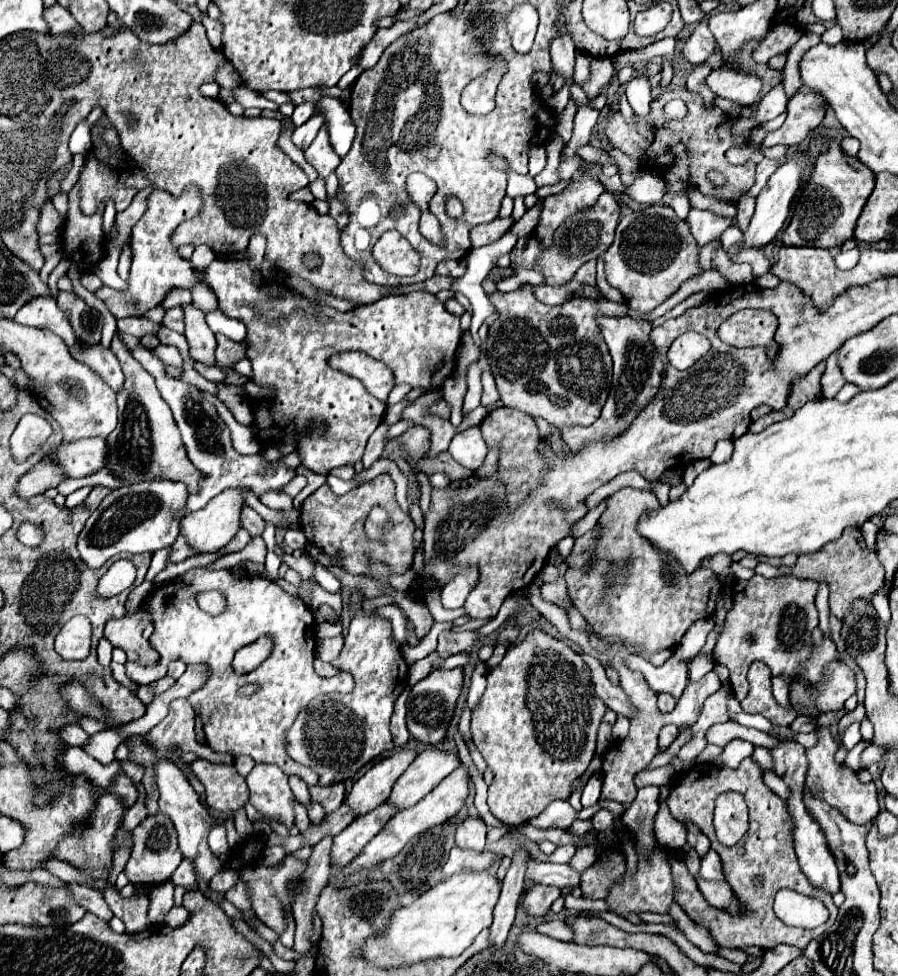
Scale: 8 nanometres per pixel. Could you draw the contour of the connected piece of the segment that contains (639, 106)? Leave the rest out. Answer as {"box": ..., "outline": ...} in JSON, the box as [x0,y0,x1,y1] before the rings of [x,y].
{"box":[626,76,652,116],"outline":[[[634,76],[628,84],[626,84],[626,96],[628,96],[628,102],[632,106],[632,110],[642,116],[650,110],[650,100],[652,100],[652,86],[650,86],[650,80],[648,76]]]}

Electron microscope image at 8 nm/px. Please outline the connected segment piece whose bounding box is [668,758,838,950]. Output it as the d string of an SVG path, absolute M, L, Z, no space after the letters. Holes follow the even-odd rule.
M752 758L742 760L738 768L708 768L704 772L704 776L700 776L694 782L674 782L672 784L672 796L670 796L668 804L670 804L672 816L676 820L680 820L680 822L692 820L710 838L712 848L722 858L724 878L730 884L734 896L742 904L742 912L736 912L736 914L730 914L726 910L718 910L718 908L710 906L704 900L702 892L698 888L694 888L694 880L682 878L682 870L674 868L674 884L678 884L678 888L674 888L674 902L678 902L682 906L682 910L688 914L688 918L692 922L708 928L710 936L714 938L714 942L718 946L726 946L726 948L756 946L756 948L762 948L762 950L770 950L770 948L776 948L778 944L790 944L790 946L804 950L810 940L818 938L826 928L830 928L834 924L838 908L834 906L832 896L822 892L820 888L814 888L806 880L804 872L800 870L796 852L792 848L792 820L786 812L786 804L762 782L762 770ZM726 790L740 792L744 796L746 804L748 804L748 810L750 810L750 828L748 828L746 836L730 848L726 848L718 842L718 838L714 834L714 826L712 826L714 800ZM770 840L776 842L772 848L768 846ZM780 888L790 888L790 890L796 890L804 896L820 898L830 912L828 922L822 924L820 928L812 928L812 930L786 926L782 920L778 920L774 916L774 910L772 910L774 894Z

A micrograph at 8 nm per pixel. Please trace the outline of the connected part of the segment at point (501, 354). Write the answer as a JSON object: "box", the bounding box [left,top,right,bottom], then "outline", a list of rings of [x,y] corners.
{"box":[486,288,626,428],"outline":[[[530,288],[514,292],[492,292],[488,294],[490,302],[498,310],[500,318],[488,330],[486,356],[490,370],[496,378],[500,400],[504,406],[518,408],[530,416],[540,416],[556,428],[562,426],[590,426],[600,416],[602,406],[606,404],[610,384],[612,384],[612,358],[608,346],[598,330],[594,314],[604,312],[608,316],[620,316],[626,312],[624,304],[614,302],[582,302],[574,300],[564,306],[544,306],[534,298]]]}

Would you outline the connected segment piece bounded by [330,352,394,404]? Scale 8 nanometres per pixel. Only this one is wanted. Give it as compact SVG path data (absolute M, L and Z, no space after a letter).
M342 352L336 354L330 364L340 372L358 378L374 398L386 404L388 394L394 388L394 374L382 362L362 352Z

